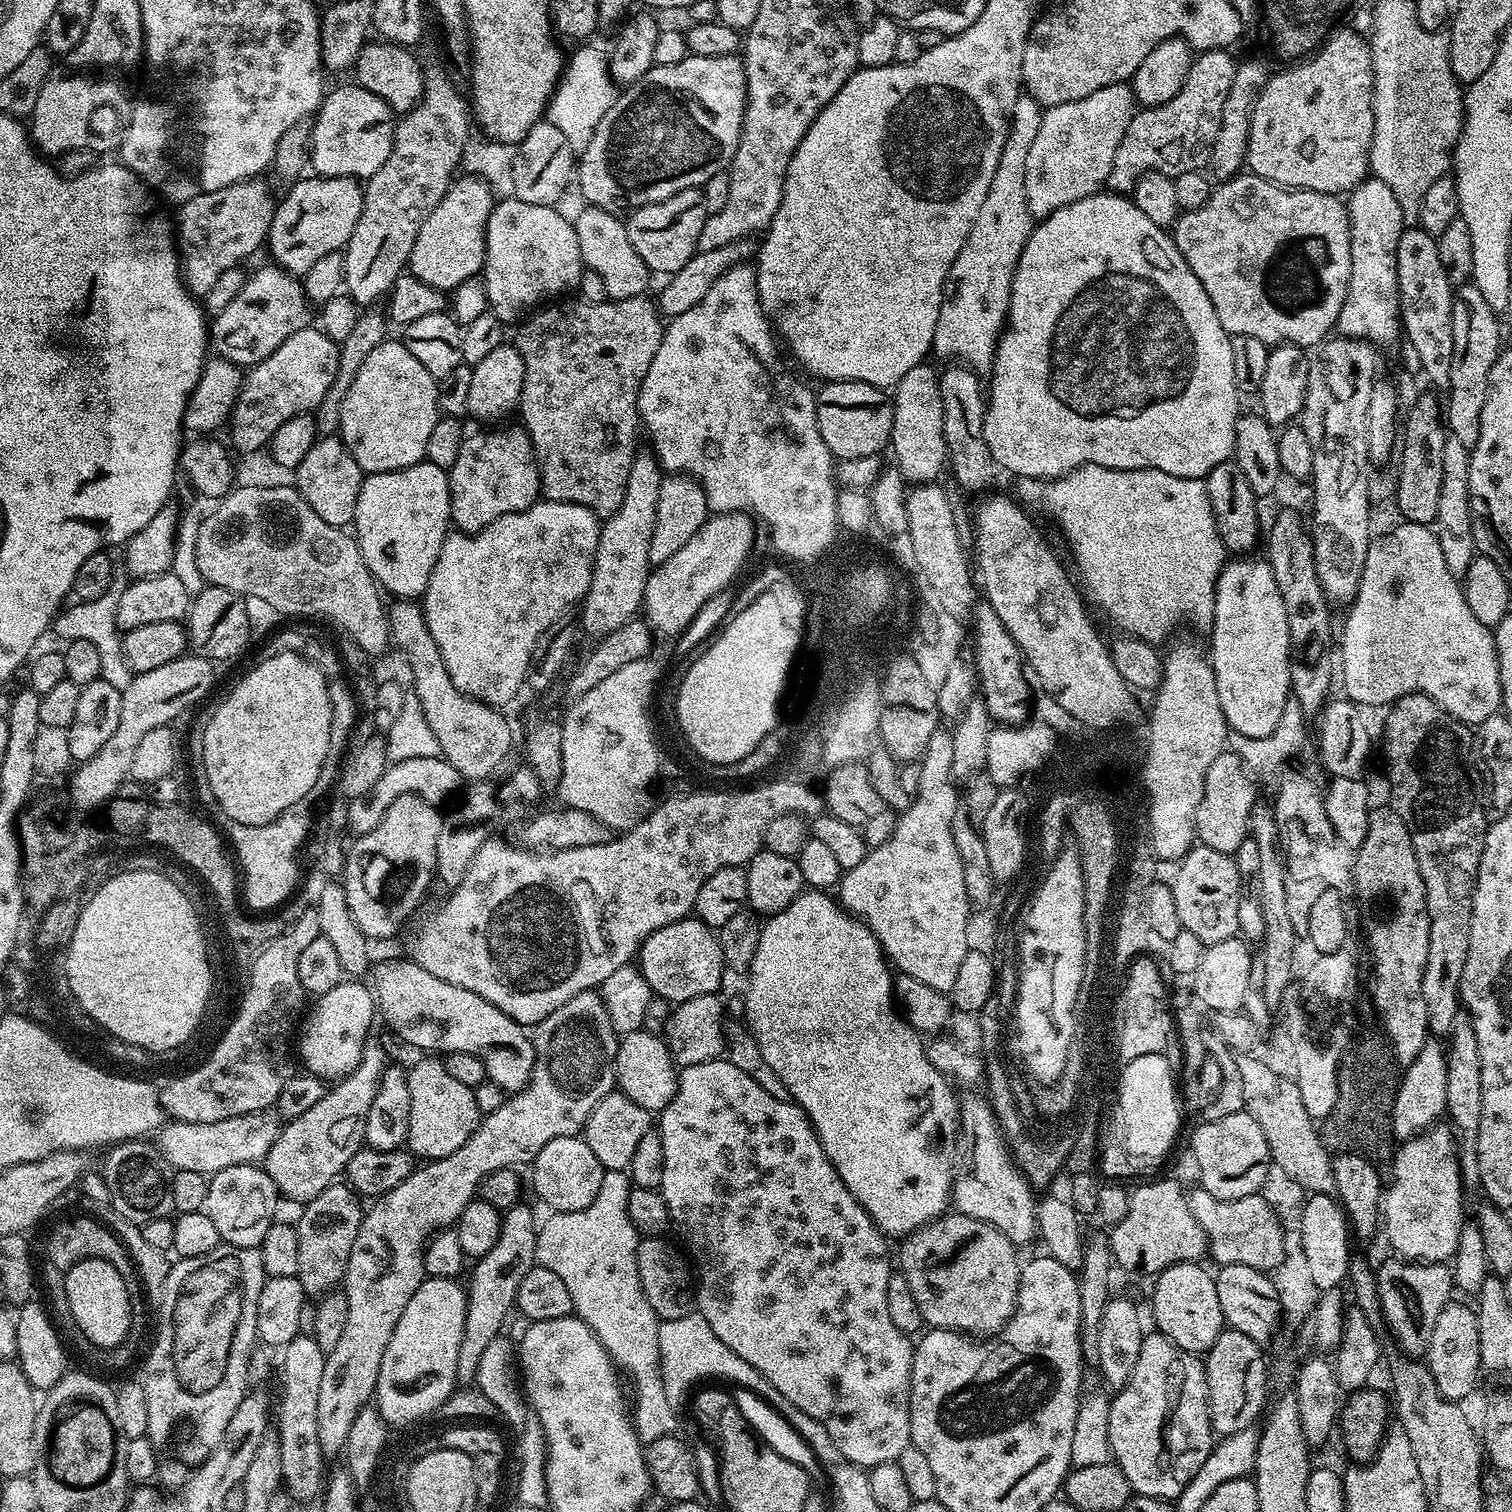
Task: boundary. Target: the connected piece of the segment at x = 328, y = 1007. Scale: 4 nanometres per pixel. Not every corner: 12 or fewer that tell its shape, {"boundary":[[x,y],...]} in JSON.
{"boundary":[[364,982],[315,997],[298,1036],[311,1075],[362,1062],[378,1009]]}

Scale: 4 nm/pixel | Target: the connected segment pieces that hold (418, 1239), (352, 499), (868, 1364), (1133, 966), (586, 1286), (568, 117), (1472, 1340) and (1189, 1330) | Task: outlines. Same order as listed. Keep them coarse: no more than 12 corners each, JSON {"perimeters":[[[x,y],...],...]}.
{"perimeters":[[[599,991],[535,1025],[526,1087],[363,1213],[316,1426],[347,1445],[426,1279],[494,1170],[577,1135],[616,1088]],[[339,435],[294,469],[296,491],[330,526],[355,521],[365,473]],[[727,1058],[658,1114],[710,1330],[865,1470],[909,1451],[885,1233]],[[1137,956],[1118,993],[1125,1062],[1174,1040],[1165,973]],[[629,1173],[549,1215],[536,1262],[628,1370],[641,1445],[677,1431],[638,1278]],[[580,46],[548,100],[573,153],[590,146],[618,85],[600,48]],[[1443,1307],[1426,1363],[1439,1392],[1460,1402],[1483,1360],[1476,1311]],[[1172,1264],[1155,1277],[1155,1331],[1207,1354],[1226,1330],[1213,1273]]]}

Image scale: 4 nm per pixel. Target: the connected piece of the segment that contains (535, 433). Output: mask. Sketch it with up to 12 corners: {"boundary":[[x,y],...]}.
{"boundary":[[647,295],[533,311],[518,405],[550,500],[607,518],[666,324]]}

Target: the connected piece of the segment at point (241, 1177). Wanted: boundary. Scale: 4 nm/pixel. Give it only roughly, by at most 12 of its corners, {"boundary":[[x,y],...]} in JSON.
{"boundary":[[259,1165],[213,1173],[201,1211],[233,1248],[259,1247],[280,1195]]}

